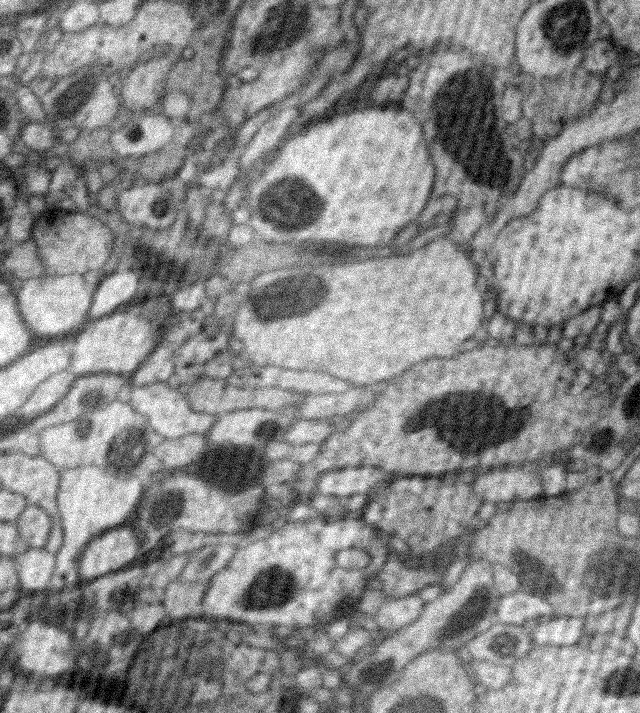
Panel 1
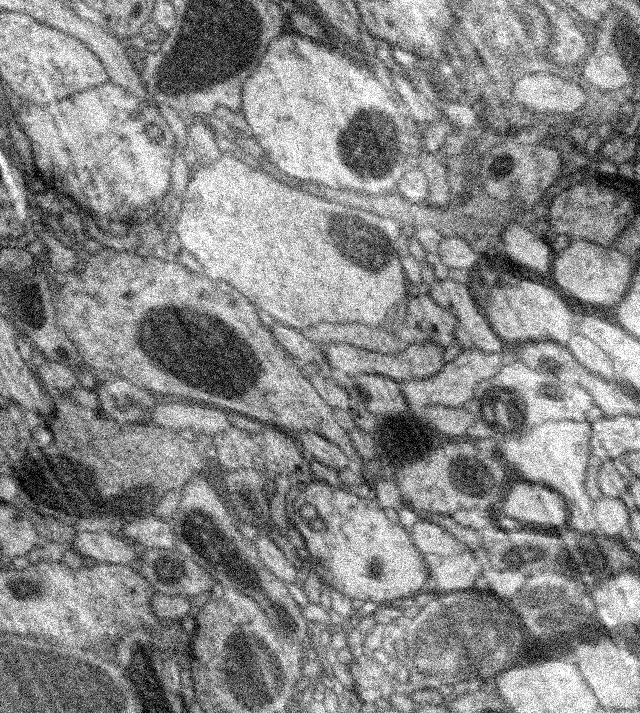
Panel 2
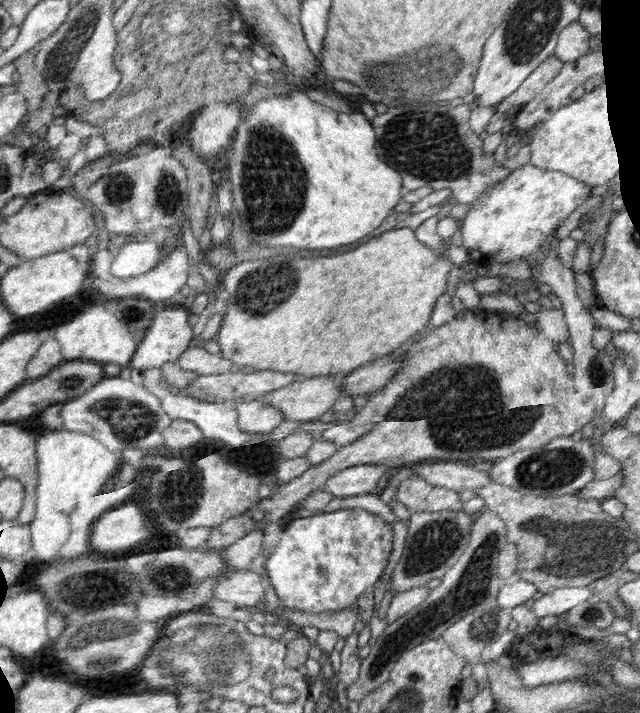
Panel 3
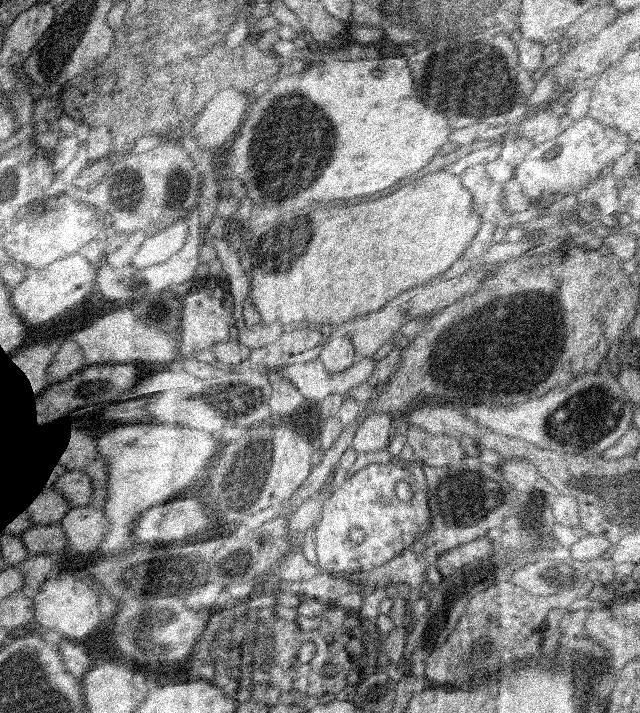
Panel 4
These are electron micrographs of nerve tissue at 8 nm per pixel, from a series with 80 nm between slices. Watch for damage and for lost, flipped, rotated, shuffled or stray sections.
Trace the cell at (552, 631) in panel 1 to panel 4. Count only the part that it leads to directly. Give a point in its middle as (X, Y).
(634, 546)

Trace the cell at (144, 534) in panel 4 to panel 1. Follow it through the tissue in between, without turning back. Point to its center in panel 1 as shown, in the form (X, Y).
(119, 547)

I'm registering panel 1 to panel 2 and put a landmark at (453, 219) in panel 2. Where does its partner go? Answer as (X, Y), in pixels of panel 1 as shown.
(189, 264)

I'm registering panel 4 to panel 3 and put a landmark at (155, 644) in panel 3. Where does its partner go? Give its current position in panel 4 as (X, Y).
(200, 632)

